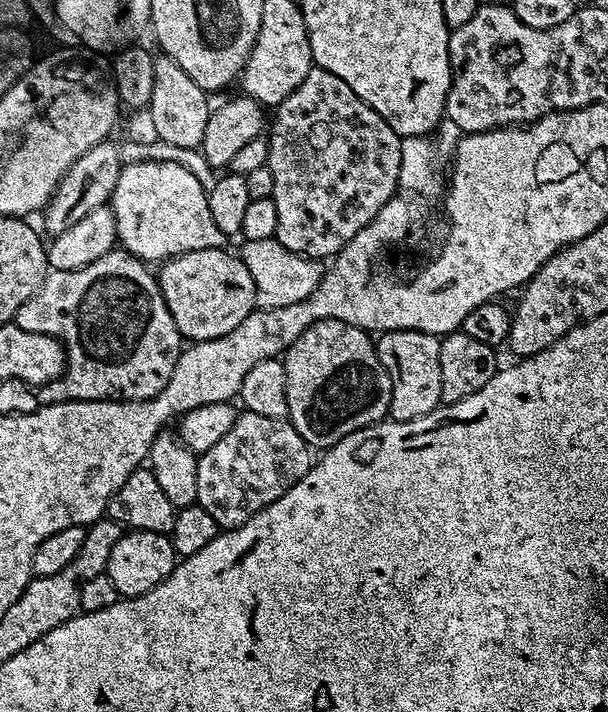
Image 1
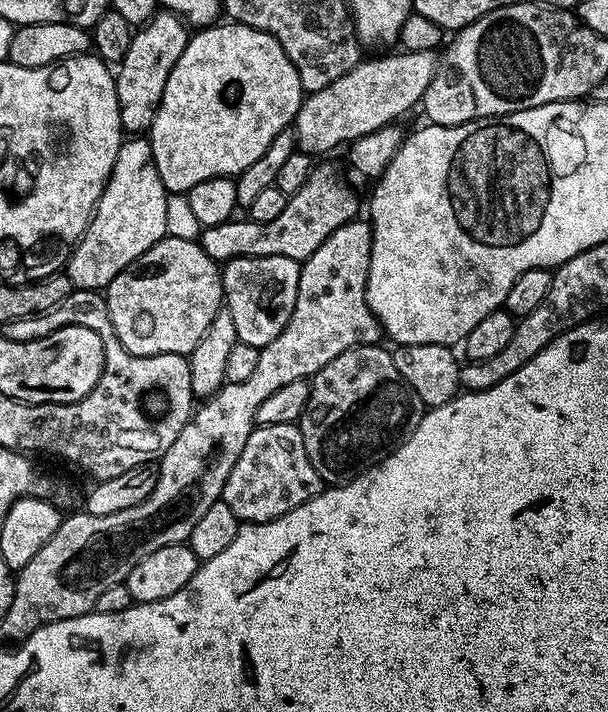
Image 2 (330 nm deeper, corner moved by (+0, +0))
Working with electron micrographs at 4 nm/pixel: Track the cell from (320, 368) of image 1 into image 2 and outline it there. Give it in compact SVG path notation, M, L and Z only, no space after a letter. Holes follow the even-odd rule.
M363 344L338 354L334 362L326 362L326 366L311 377L310 398L299 418L298 427L302 442L306 442L306 454L310 454L310 462L321 481L328 486L339 486L382 463L393 450L406 443L420 425L425 411L425 404L416 397L406 378L398 374L391 351L380 344Z

